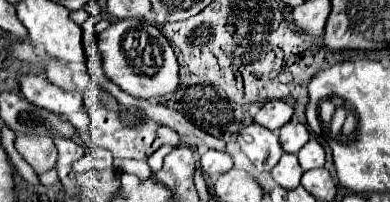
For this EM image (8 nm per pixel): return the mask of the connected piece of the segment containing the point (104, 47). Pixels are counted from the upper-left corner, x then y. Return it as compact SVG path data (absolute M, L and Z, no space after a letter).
M142 19L114 21L106 31L98 33L98 49L102 53L106 79L136 99L170 95L178 87L178 61L168 39Z

